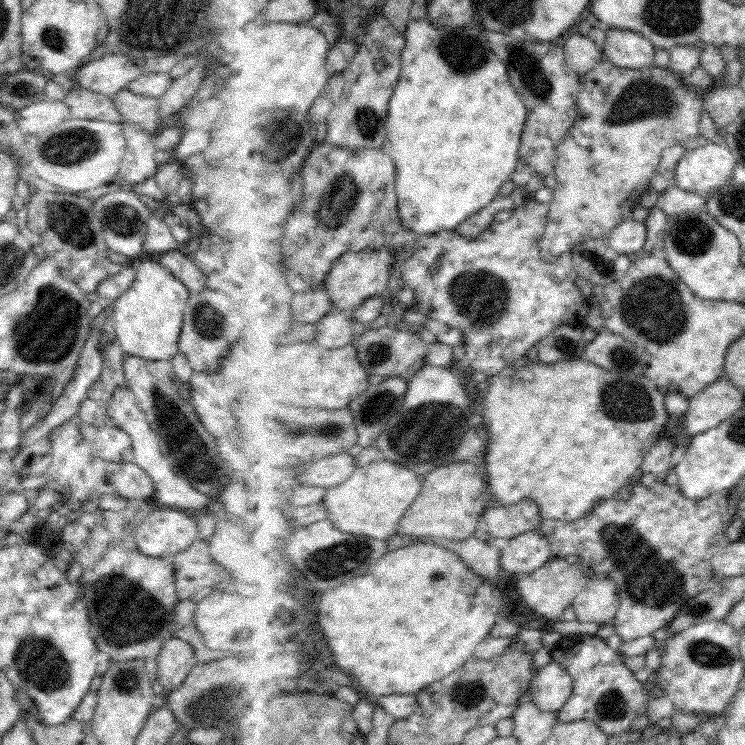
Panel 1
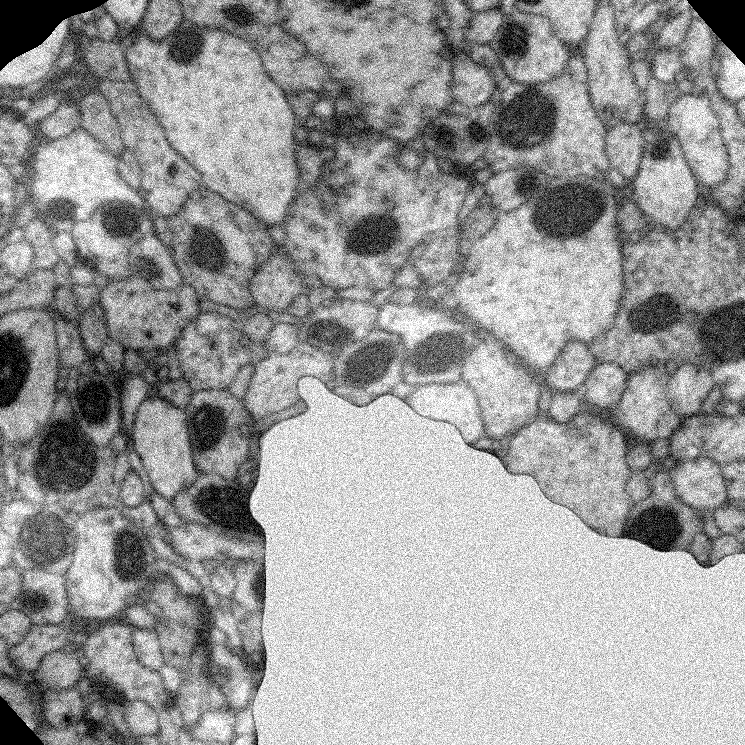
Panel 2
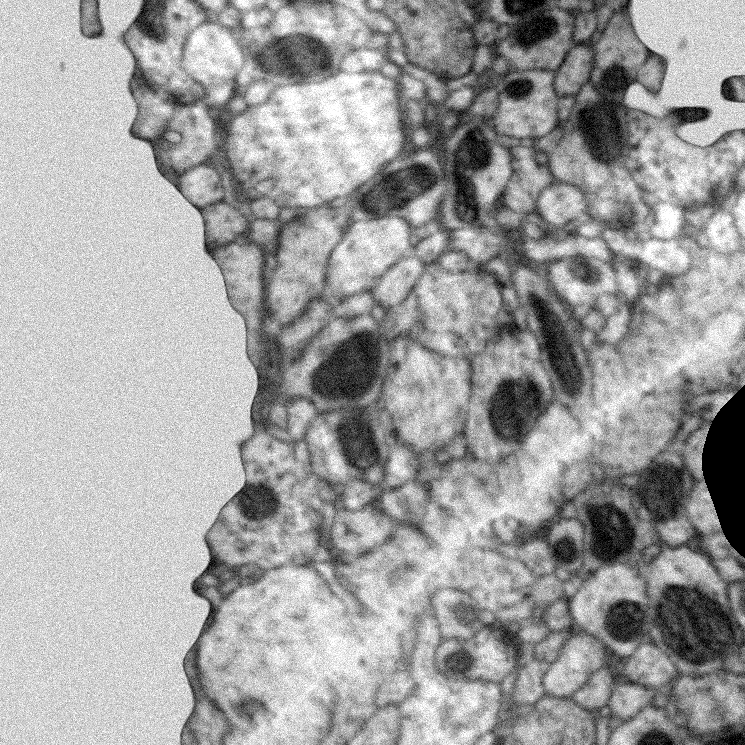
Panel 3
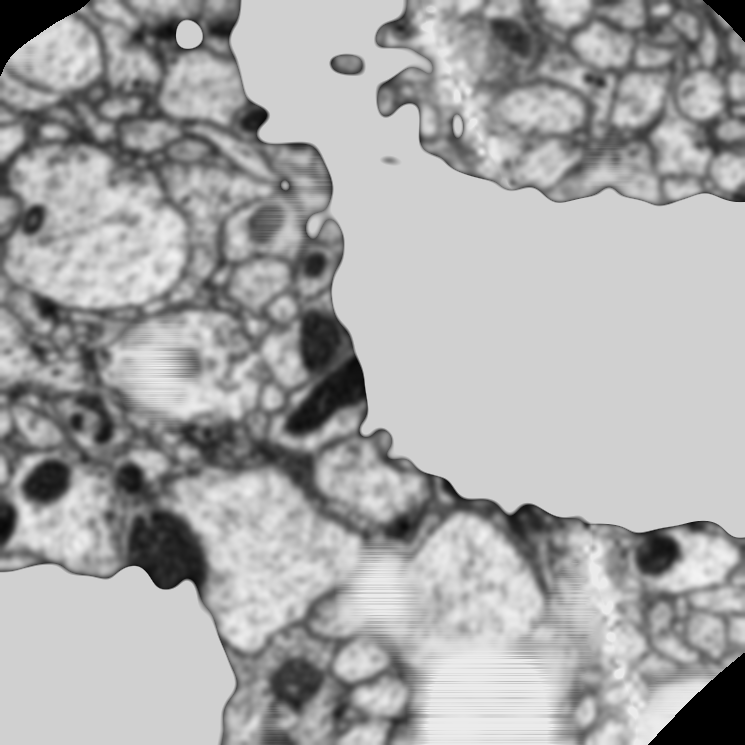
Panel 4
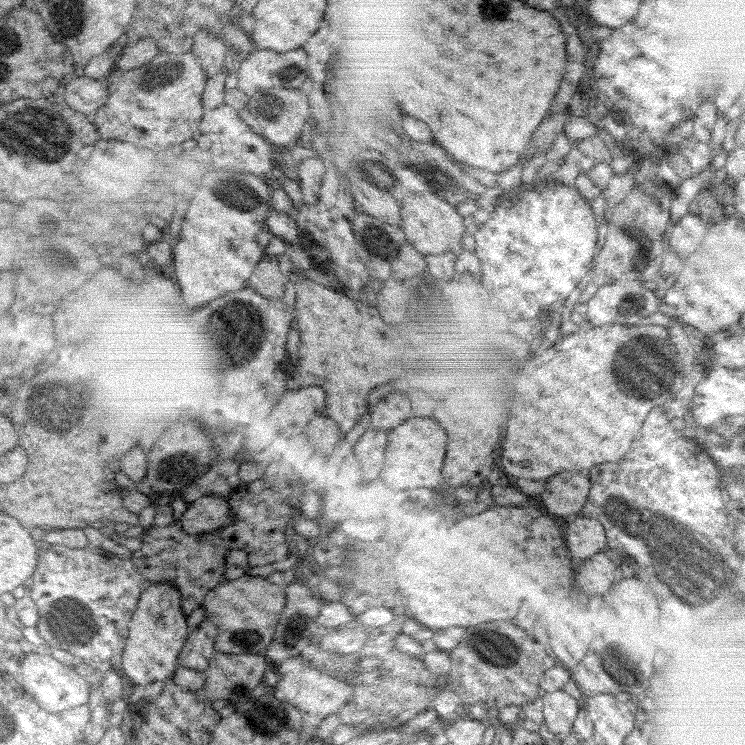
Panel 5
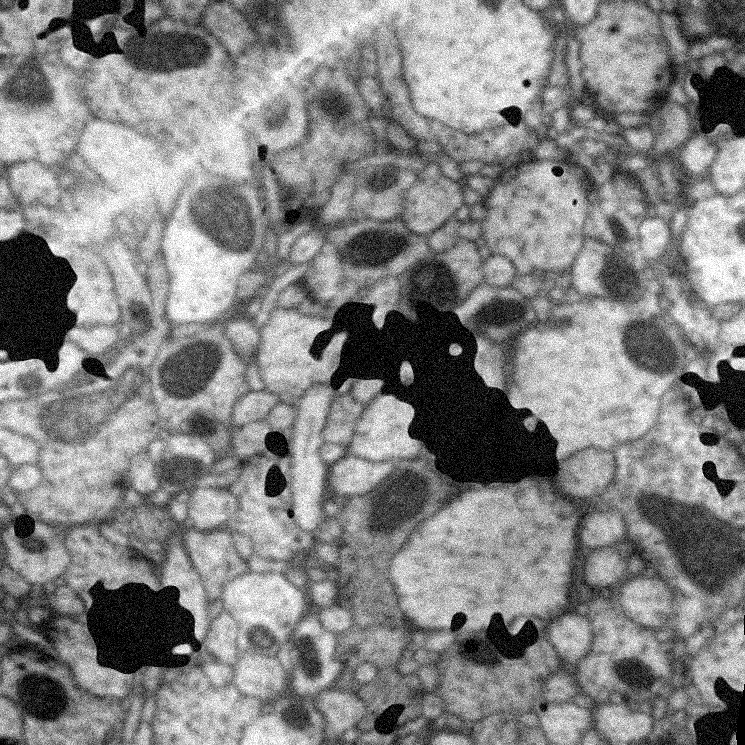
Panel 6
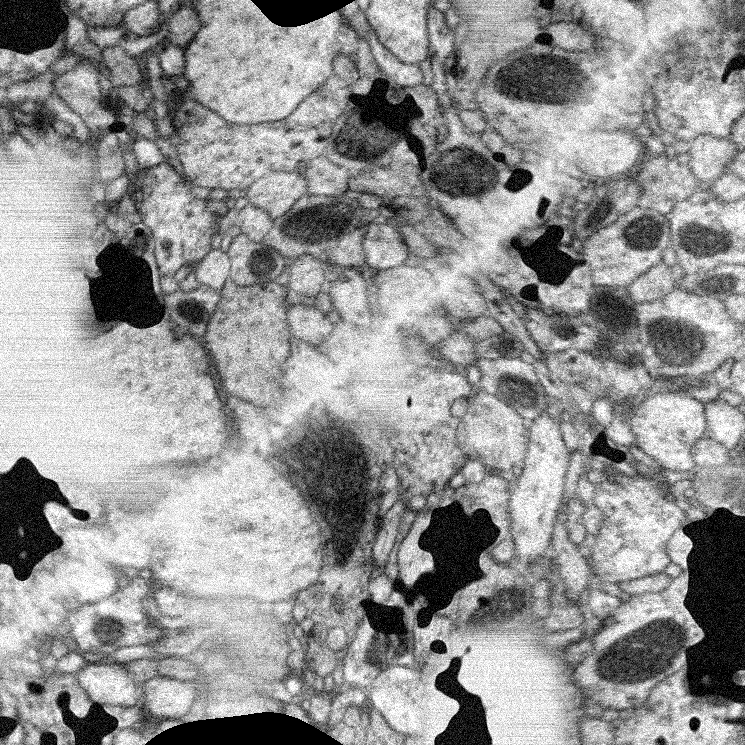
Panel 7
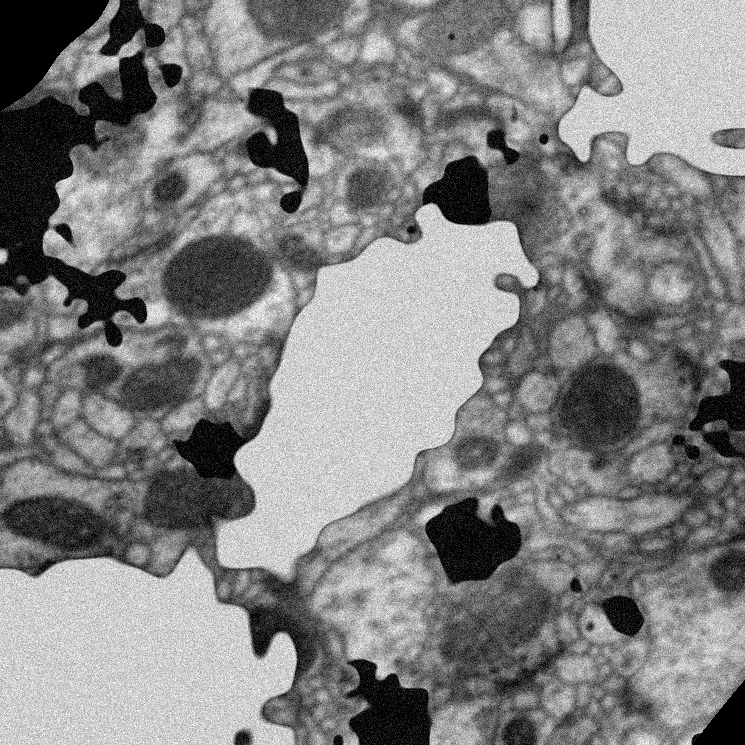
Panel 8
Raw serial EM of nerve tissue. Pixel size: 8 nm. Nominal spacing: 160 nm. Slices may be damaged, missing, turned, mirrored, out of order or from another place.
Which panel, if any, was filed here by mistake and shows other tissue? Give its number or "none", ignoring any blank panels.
8

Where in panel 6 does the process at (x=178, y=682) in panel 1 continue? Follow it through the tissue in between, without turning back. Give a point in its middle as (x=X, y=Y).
(x=221, y=645)

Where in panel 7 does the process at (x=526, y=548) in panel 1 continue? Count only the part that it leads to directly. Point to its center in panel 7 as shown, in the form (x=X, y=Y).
(x=79, y=543)

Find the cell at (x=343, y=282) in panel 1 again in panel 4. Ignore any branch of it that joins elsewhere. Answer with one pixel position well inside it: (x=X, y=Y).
(x=257, y=280)

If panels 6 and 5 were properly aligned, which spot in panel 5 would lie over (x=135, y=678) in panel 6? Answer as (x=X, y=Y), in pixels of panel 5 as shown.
(x=107, y=691)

